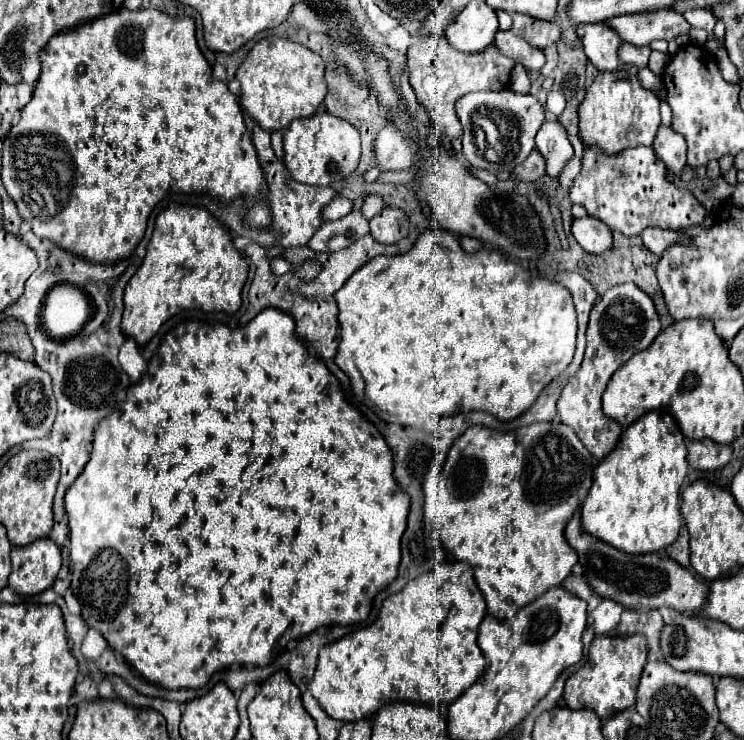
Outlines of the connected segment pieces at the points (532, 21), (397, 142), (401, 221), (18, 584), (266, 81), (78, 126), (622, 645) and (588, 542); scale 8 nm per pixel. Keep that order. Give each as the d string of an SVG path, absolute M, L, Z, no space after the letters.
M513 14L511 30L541 50L547 46L553 46L557 42L557 38L561 36L561 30L557 30L557 24L533 18L529 14Z
M387 124L375 140L375 154L377 154L377 166L381 172L385 170L403 170L411 166L413 160L413 146L409 138L397 130L397 126Z
M383 208L369 220L371 236L381 244L395 244L409 234L409 220L399 208Z
M49 538L11 550L9 588L19 596L33 596L51 588L61 570L61 552Z
M267 36L249 50L247 58L237 70L237 80L241 82L241 104L261 128L269 132L285 130L291 120L307 118L317 112L327 94L323 72L323 58L307 46L287 38Z
M119 10L105 14L93 22L87 22L79 28L67 30L63 34L53 36L45 50L41 50L41 76L35 84L35 92L31 102L21 110L19 122L11 128L3 142L3 184L9 196L15 200L19 214L31 224L33 232L41 238L53 240L67 252L89 258L89 262L115 262L125 260L133 254L135 246L145 234L145 224L159 200L163 200L169 190L175 192L207 192L215 202L229 206L235 198L245 194L245 198L257 198L257 194L265 194L265 174L261 174L261 166L257 160L257 152L251 142L251 132L243 122L243 112L235 94L229 92L227 84L215 80L211 74L209 62L203 58L195 40L195 22L193 18L173 18L159 10Z
M595 636L589 648L587 662L567 678L565 702L569 708L591 708L599 718L609 718L635 704L637 684L647 662L645 636Z
M579 508L571 516L565 528L565 538L577 552L579 564L583 568L583 576L587 578L589 586L603 598L611 598L625 608L661 608L671 606L683 614L695 614L707 598L709 586L699 582L695 574L683 566L677 566L665 554L625 554L591 534L583 534Z

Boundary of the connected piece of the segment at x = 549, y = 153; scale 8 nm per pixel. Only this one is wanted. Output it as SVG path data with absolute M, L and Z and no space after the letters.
M545 122L537 132L537 150L547 160L547 174L559 178L569 156L573 156L573 146L567 140L565 128L559 122Z

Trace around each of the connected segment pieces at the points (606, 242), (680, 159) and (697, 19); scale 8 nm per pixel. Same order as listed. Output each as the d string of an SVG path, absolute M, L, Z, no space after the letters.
M597 218L573 220L573 236L589 254L603 254L611 248L611 230Z
M659 126L655 142L653 142L653 150L655 150L657 158L661 158L665 162L667 170L679 174L685 168L687 144L685 144L685 138L681 134L677 134L675 130L671 130L667 126Z
M693 8L689 10L689 16L685 16L693 28L703 28L707 32L711 32L715 28L717 18L713 16L713 12L709 8Z

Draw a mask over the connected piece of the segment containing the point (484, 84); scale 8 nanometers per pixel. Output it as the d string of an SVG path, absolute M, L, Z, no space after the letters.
M419 36L415 44L407 50L407 70L409 84L415 90L415 96L429 114L437 131L449 138L461 138L461 124L455 114L455 102L473 92L473 90L501 90L509 84L509 74L513 60L489 46L479 54L465 54L449 46L445 38L423 38Z

